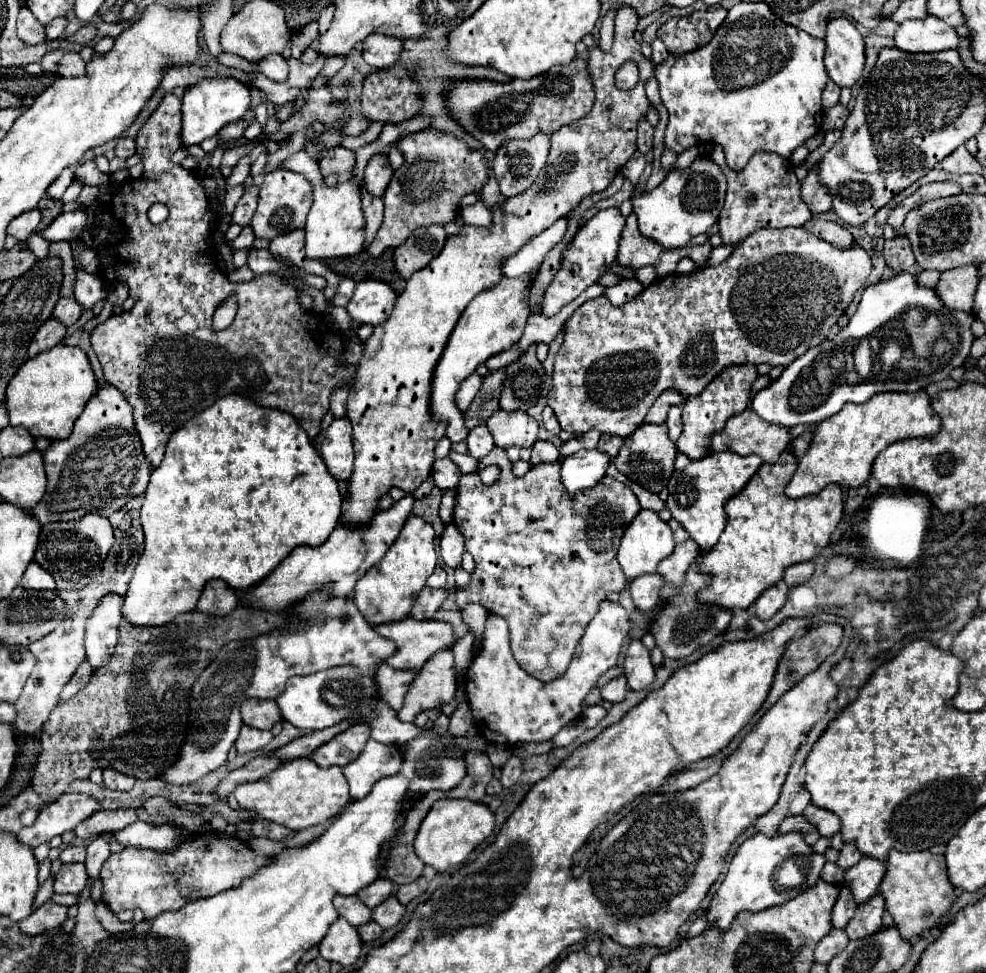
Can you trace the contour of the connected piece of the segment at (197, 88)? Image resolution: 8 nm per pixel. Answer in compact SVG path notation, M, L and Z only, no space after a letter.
M206 78L198 84L190 86L182 98L182 142L184 144L200 144L206 138L216 136L216 132L230 124L244 118L250 110L252 94L246 84L236 78Z

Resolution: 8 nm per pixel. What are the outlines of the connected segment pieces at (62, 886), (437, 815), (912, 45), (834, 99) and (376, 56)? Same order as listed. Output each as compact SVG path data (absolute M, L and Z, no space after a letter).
M62 864L54 878L54 892L58 894L80 894L88 886L88 872L84 864Z
M438 800L422 820L414 838L416 856L438 872L444 872L468 858L468 854L494 832L494 814L472 800Z
M936 16L922 20L906 20L898 26L894 36L896 48L904 52L942 52L958 48L960 36L954 26L948 26Z
M830 80L830 82L826 84L824 92L822 92L822 106L824 106L824 110L836 106L836 104L838 104L838 98L840 98L840 88Z
M372 34L364 42L362 58L370 66L392 66L402 50L402 40L386 38L384 34Z

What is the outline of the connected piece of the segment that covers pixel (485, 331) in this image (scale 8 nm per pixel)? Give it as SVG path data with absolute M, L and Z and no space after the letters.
M530 276L524 278L502 278L494 288L474 298L464 314L460 316L440 360L434 368L432 384L430 384L430 418L434 422L446 424L446 436L450 442L462 442L468 436L468 428L464 424L464 414L456 404L456 392L460 384L474 374L474 370L484 364L488 358L508 350L520 336L524 334L526 318L530 316L528 306L528 290L530 290Z

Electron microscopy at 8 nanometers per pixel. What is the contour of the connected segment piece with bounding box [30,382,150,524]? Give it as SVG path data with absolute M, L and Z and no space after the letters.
M98 382L96 394L86 402L74 430L64 440L52 440L44 452L48 490L30 510L40 524L60 520L80 520L88 514L112 516L128 500L146 492L150 466L142 458L138 432L134 430L132 410L126 398L110 382Z

